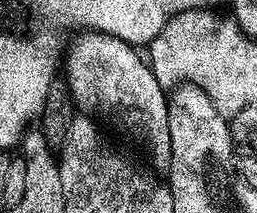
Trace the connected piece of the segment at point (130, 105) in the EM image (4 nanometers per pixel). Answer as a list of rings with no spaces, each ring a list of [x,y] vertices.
[[[85,30],[63,56],[64,83],[74,105],[90,118],[113,116],[119,127],[133,128],[141,144],[153,155],[153,164],[161,174],[171,166],[171,126],[166,89],[157,81],[146,57],[134,45],[106,32]]]

